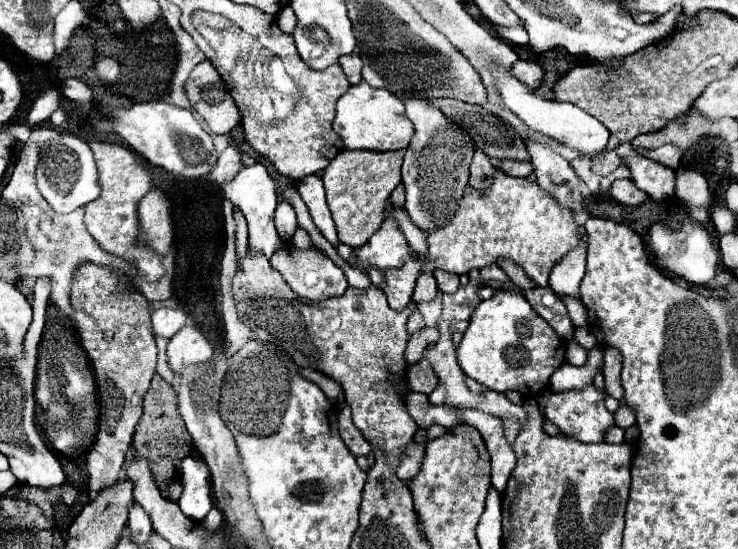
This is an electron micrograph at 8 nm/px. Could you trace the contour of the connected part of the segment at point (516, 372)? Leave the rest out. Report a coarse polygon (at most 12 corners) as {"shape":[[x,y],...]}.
{"shape":[[517,292],[483,300],[457,348],[489,390],[537,396],[565,342]]}

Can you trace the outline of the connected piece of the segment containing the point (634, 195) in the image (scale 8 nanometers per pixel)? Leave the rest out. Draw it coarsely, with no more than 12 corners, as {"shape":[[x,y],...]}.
{"shape":[[615,180],[611,196],[625,206],[639,206],[647,194],[633,180]]}

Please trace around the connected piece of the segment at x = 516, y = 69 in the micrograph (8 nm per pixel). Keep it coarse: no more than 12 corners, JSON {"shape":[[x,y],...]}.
{"shape":[[533,60],[513,64],[513,74],[527,86],[543,84],[543,68]]}

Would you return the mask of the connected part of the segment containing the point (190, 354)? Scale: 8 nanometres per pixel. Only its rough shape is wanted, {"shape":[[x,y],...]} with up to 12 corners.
{"shape":[[187,324],[169,340],[173,372],[209,360],[213,346]]}

